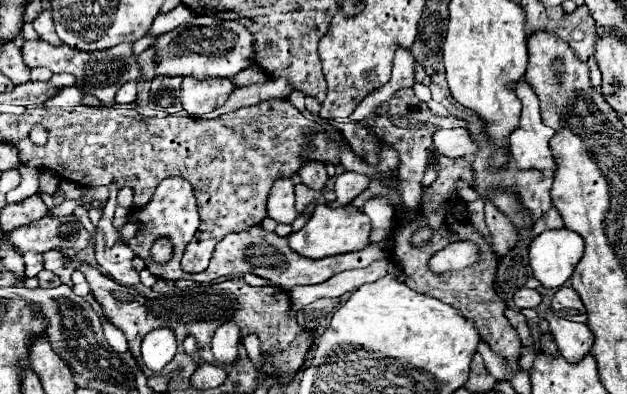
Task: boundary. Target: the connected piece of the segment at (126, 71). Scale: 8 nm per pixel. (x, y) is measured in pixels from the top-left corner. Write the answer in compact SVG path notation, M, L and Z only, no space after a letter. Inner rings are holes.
M42 39L26 41L22 47L22 55L28 67L48 67L52 73L70 73L76 77L76 87L86 93L94 95L100 103L112 103L116 91L128 83L140 79L140 65L138 55L132 51L132 43L120 43L116 47L104 51L78 51L70 49L68 45L50 45Z

